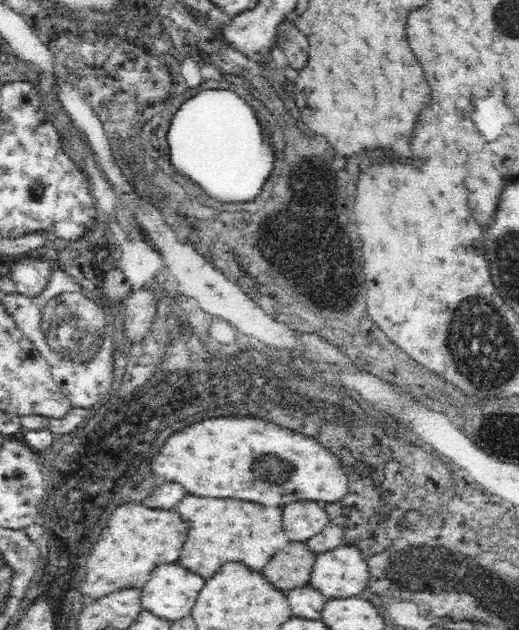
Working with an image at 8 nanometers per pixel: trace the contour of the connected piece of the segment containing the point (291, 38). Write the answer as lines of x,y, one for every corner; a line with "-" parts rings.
284,18
277,31
277,45
294,67
304,67
308,61
308,39
296,29
295,22

